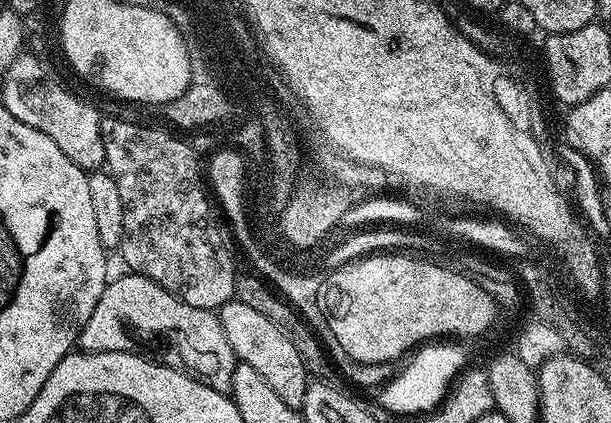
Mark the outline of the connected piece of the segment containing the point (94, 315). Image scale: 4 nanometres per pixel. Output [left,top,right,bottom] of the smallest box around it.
[77,273,239,392]

